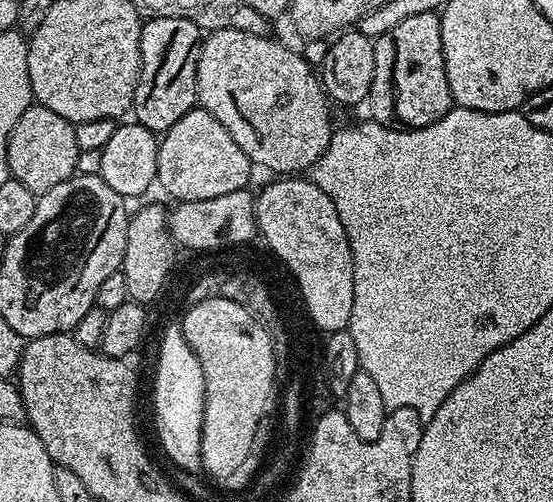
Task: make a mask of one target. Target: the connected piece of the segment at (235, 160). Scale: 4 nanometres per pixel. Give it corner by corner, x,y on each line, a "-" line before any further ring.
202,108
190,110
173,128
162,131
157,152
157,186
176,203
213,200
225,192
237,192
248,185
253,164
237,148
237,140
229,136
211,113

